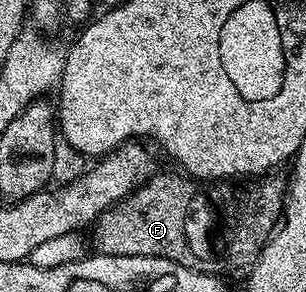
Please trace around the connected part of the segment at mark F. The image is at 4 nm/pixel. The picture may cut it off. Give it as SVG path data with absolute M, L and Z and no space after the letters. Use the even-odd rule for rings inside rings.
M155 172L150 180L127 195L123 201L104 210L92 226L95 245L93 248L104 255L172 259L172 263L180 263L180 267L188 267L201 273L227 275L226 273L238 273L241 269L242 272L249 271L260 259L263 247L280 224L286 203L287 178L262 175L251 180L247 189L226 189L221 193L218 190L221 188L207 188L195 178L174 172ZM222 197L226 200L226 222L223 225L222 217L218 214L218 204L221 203Z

